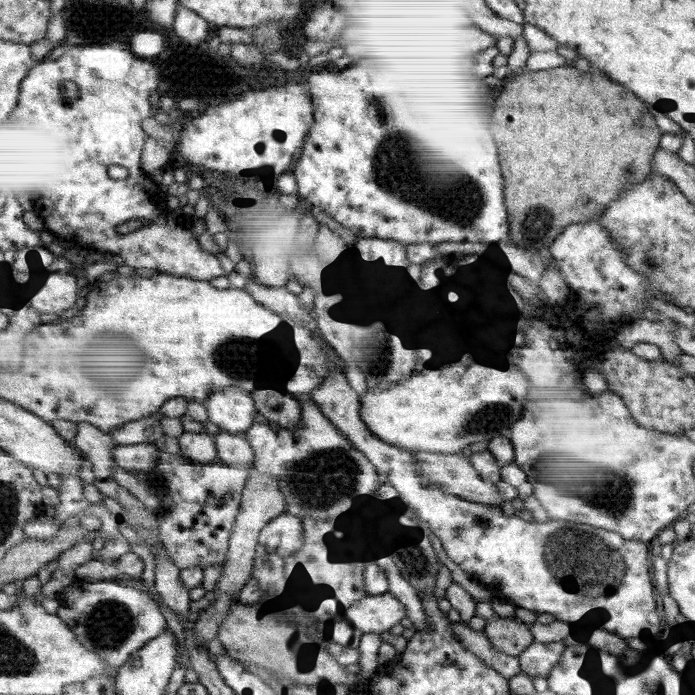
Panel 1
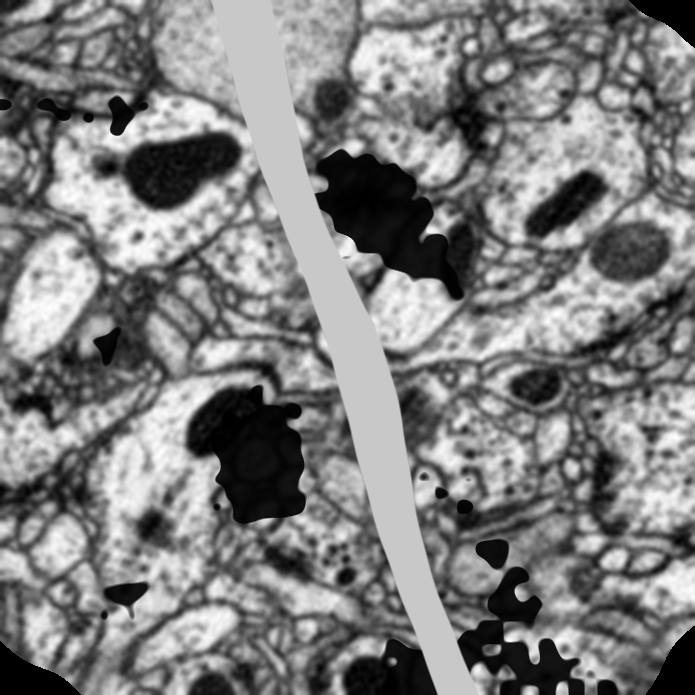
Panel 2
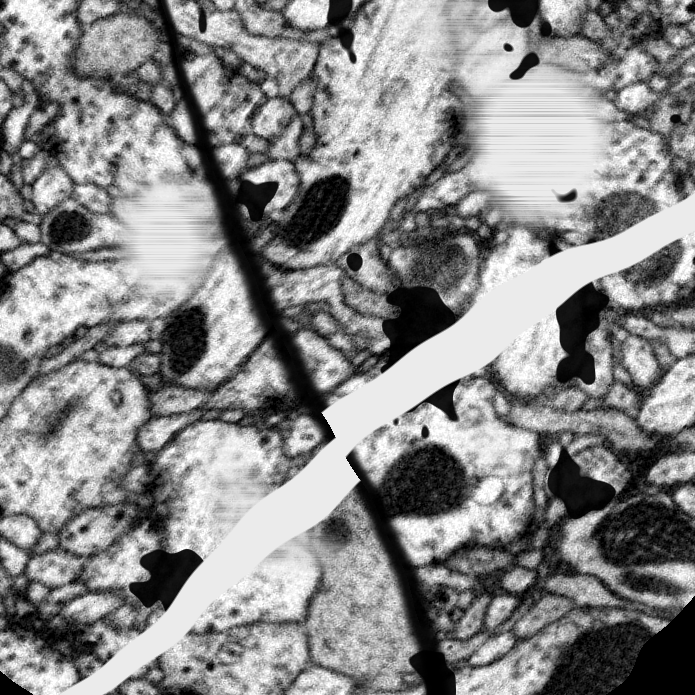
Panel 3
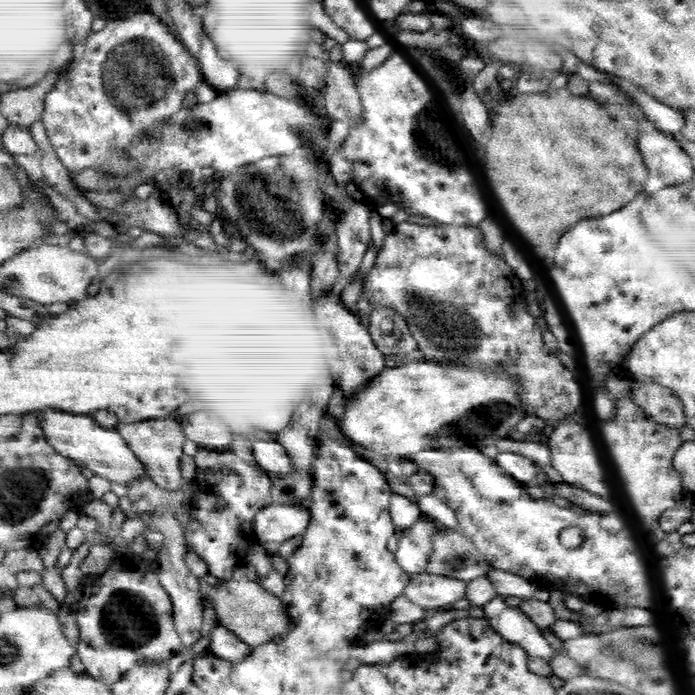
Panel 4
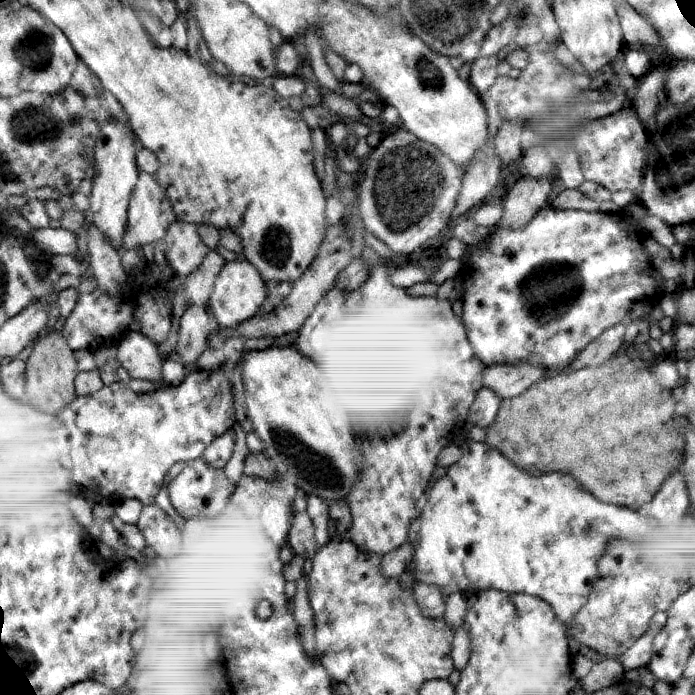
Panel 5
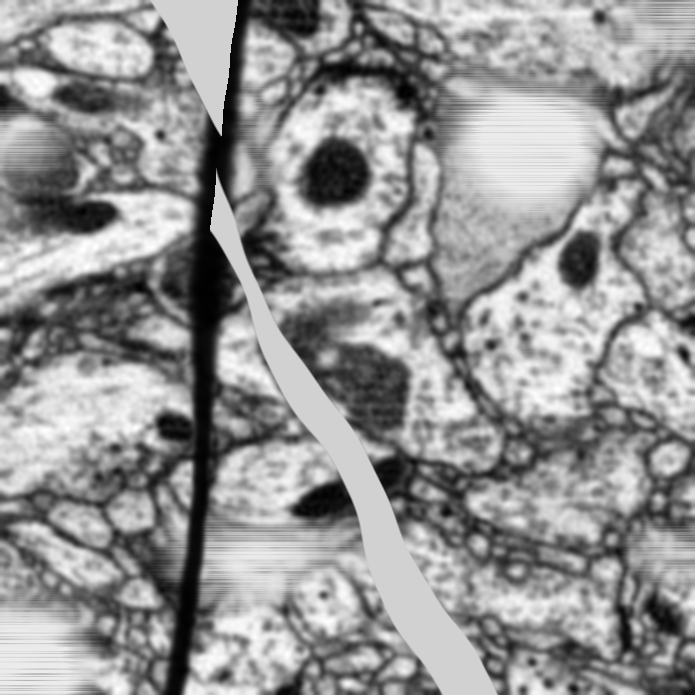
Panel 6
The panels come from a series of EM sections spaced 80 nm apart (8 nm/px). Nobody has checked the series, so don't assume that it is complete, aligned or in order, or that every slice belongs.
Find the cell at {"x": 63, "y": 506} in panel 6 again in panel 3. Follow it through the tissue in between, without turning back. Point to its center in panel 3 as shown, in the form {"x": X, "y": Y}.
{"x": 287, "y": 63}

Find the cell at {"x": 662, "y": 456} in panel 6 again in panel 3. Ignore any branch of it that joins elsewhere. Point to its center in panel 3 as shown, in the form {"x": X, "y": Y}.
{"x": 22, "y": 531}

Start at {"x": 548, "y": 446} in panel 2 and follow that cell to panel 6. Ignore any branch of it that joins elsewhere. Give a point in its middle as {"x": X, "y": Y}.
{"x": 357, "y": 659}

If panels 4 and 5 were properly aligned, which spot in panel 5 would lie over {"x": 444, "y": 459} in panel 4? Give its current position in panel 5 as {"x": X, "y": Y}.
{"x": 277, "y": 468}

